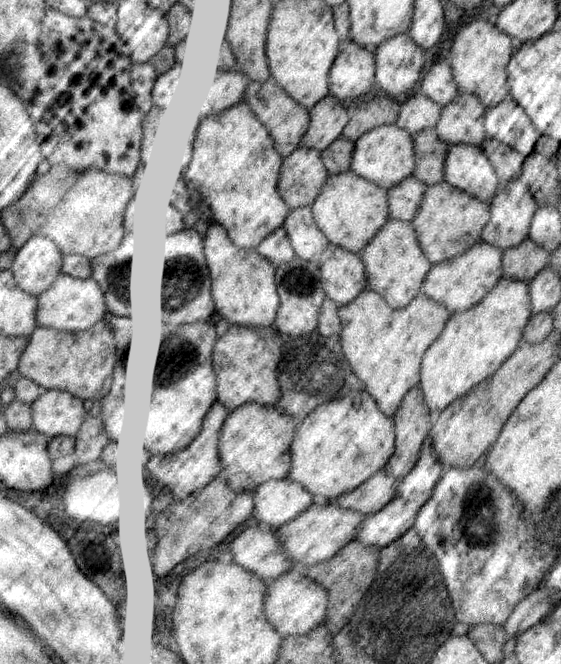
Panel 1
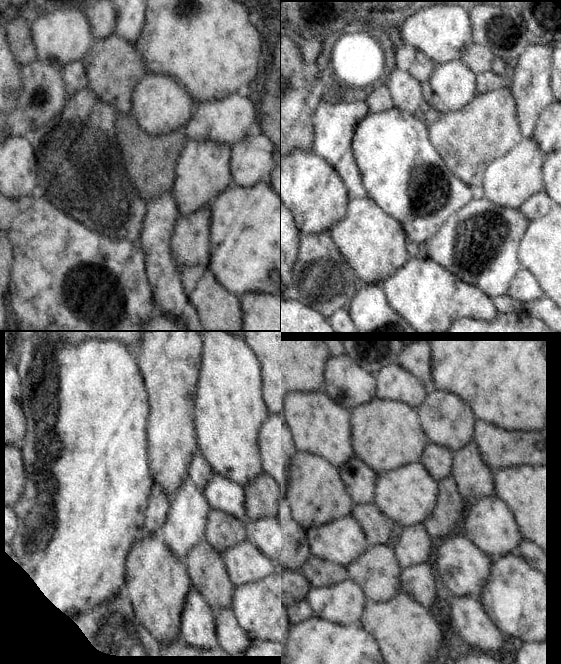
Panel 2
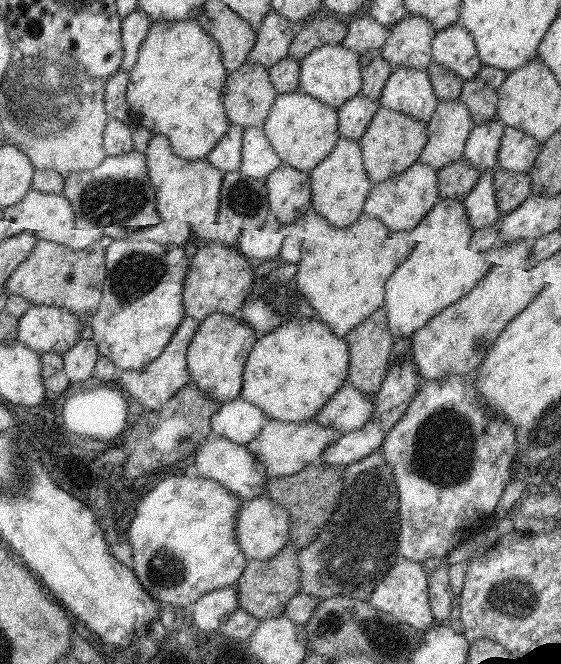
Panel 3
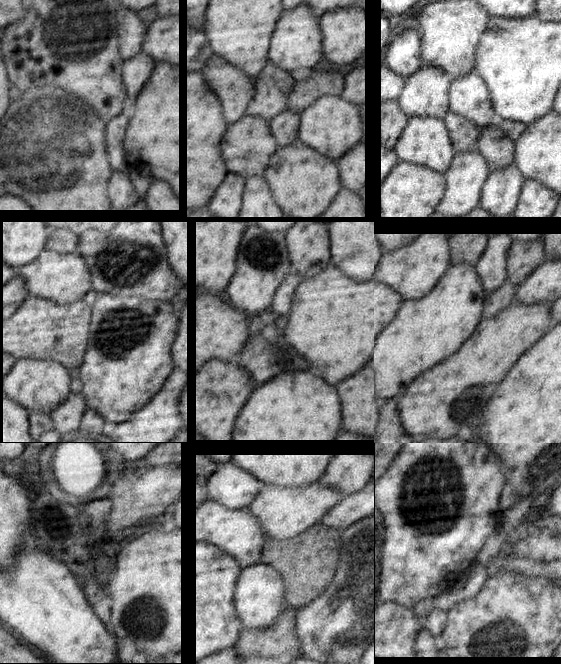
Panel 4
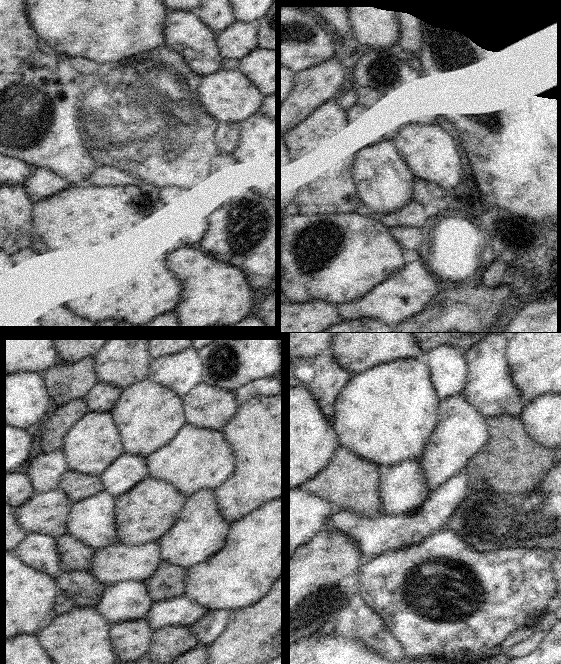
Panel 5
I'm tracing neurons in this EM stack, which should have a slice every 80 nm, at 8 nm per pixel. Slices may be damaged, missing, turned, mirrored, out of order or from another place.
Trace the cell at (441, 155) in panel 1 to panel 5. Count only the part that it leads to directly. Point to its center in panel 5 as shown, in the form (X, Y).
(79, 486)

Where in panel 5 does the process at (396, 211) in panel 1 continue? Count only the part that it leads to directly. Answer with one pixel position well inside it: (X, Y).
(126, 471)

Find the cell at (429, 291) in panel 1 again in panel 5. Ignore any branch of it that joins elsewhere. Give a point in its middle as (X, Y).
(199, 531)

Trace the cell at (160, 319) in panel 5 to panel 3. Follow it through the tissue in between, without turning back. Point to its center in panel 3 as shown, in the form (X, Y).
(226, 157)

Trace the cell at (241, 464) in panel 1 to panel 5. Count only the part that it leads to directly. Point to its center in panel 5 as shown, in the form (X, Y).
(363, 340)

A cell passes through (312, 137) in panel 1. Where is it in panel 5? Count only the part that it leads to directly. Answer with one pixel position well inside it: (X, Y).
(63, 382)

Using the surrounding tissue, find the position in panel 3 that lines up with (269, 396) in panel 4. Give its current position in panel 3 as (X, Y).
(280, 344)

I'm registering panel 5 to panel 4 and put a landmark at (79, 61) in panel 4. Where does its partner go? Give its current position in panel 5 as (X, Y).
(52, 125)

